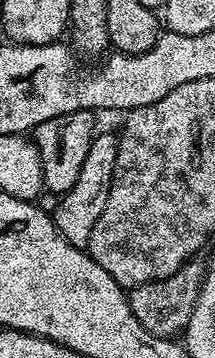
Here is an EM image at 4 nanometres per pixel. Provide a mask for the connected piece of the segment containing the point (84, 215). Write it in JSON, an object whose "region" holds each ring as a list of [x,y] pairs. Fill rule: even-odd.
{"region":[[[99,130],[88,145],[84,165],[76,177],[76,185],[72,185],[72,189],[61,196],[59,204],[56,205],[52,214],[54,224],[59,231],[68,233],[73,247],[89,248],[92,229],[96,229],[96,221],[100,221],[100,213],[104,213],[104,205],[108,205],[108,193],[112,189],[117,152],[118,135],[115,132]]]}

